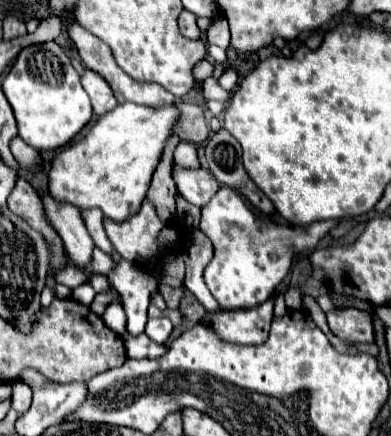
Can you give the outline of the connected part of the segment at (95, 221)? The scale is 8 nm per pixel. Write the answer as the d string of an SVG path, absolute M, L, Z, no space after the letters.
M93 208L93 210L87 210L87 212L81 212L83 218L85 218L85 224L87 224L87 230L95 242L97 248L101 248L103 252L107 252L115 262L121 260L121 256L115 252L113 244L109 242L107 234L105 234L105 228L103 228L103 212L99 212L99 208Z

